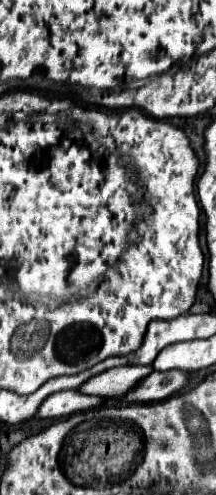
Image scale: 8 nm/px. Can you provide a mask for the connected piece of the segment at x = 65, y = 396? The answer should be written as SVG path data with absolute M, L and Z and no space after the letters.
M59 391L43 401L37 417L41 419L61 419L79 411L87 411L103 405L105 399L97 395L85 395L81 391Z

